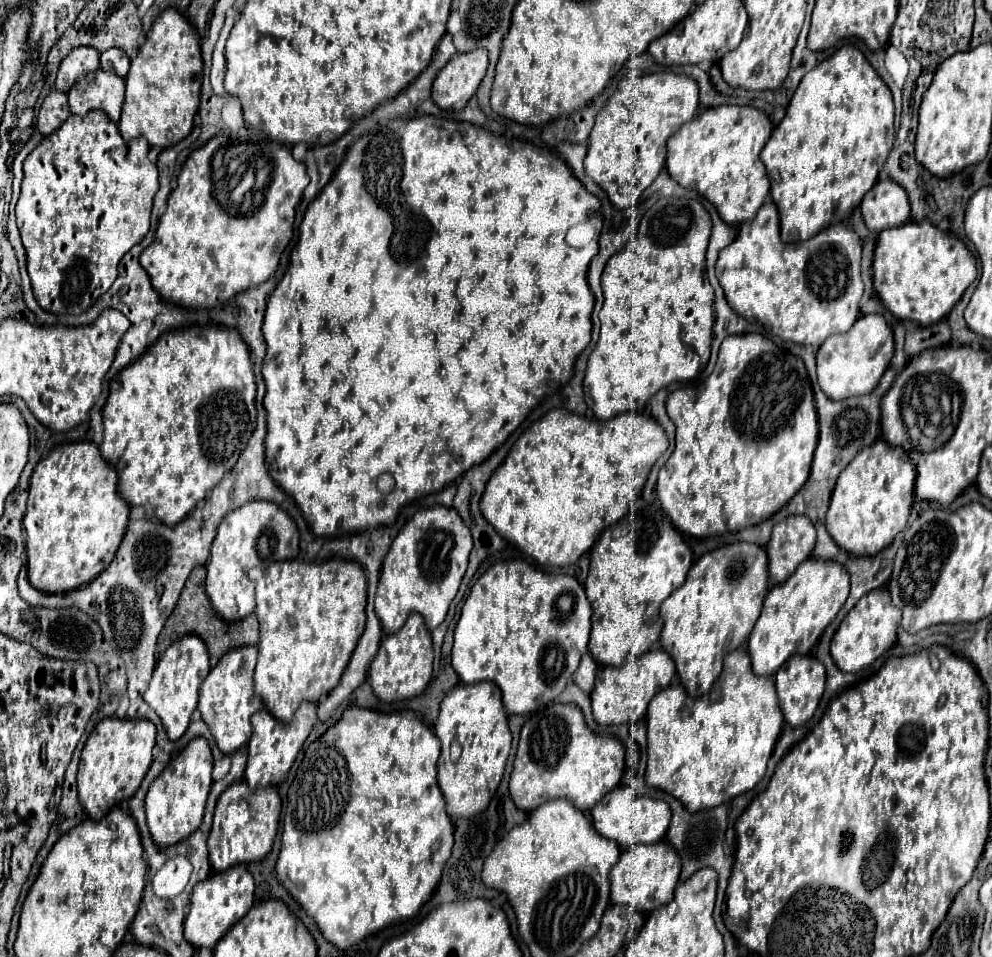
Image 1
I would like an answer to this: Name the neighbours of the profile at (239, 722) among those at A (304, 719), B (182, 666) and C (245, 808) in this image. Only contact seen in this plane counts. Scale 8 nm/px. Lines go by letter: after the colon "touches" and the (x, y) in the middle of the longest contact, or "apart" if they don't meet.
A: touches (251, 725)
B: touches (199, 688)
C: apart

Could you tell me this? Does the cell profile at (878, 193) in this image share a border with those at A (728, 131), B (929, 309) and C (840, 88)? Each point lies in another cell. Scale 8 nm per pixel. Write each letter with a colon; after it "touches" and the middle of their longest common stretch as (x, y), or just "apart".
A: apart
B: touches (894, 226)
C: touches (867, 192)

